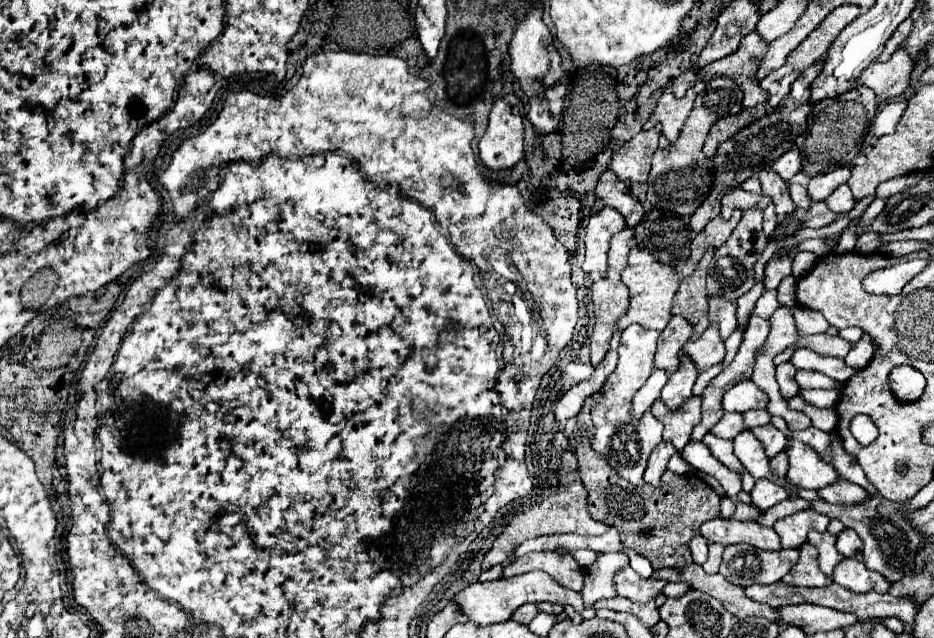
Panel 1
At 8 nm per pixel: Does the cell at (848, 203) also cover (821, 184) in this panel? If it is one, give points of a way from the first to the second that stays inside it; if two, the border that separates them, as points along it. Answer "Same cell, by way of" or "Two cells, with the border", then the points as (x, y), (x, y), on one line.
Two cells, with the border (825, 202), (826, 199), (838, 187), (840, 187), (840, 185), (847, 183)

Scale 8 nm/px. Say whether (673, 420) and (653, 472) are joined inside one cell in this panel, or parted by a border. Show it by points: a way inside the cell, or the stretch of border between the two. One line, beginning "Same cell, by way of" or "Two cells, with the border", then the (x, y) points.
Two cells, with the border (663, 440), (665, 442), (672, 443), (672, 445), (674, 445), (674, 447), (676, 447), (676, 449), (680, 453)

